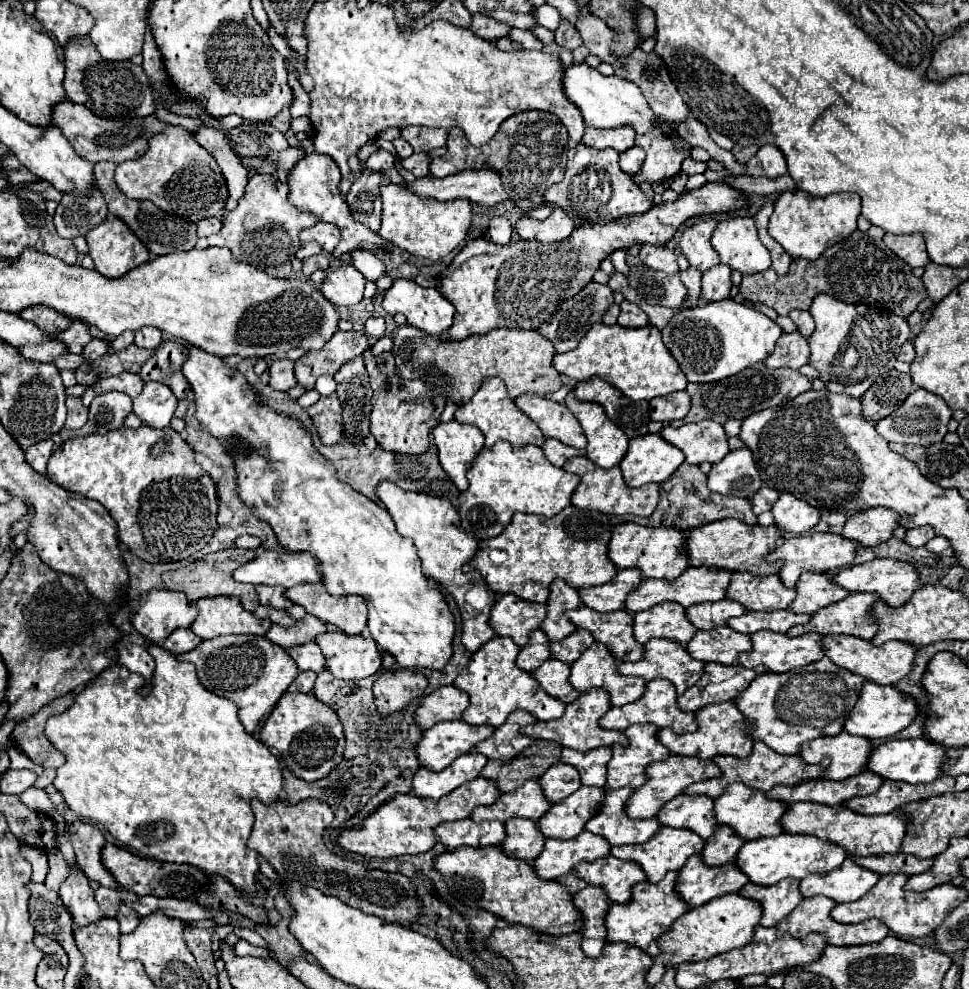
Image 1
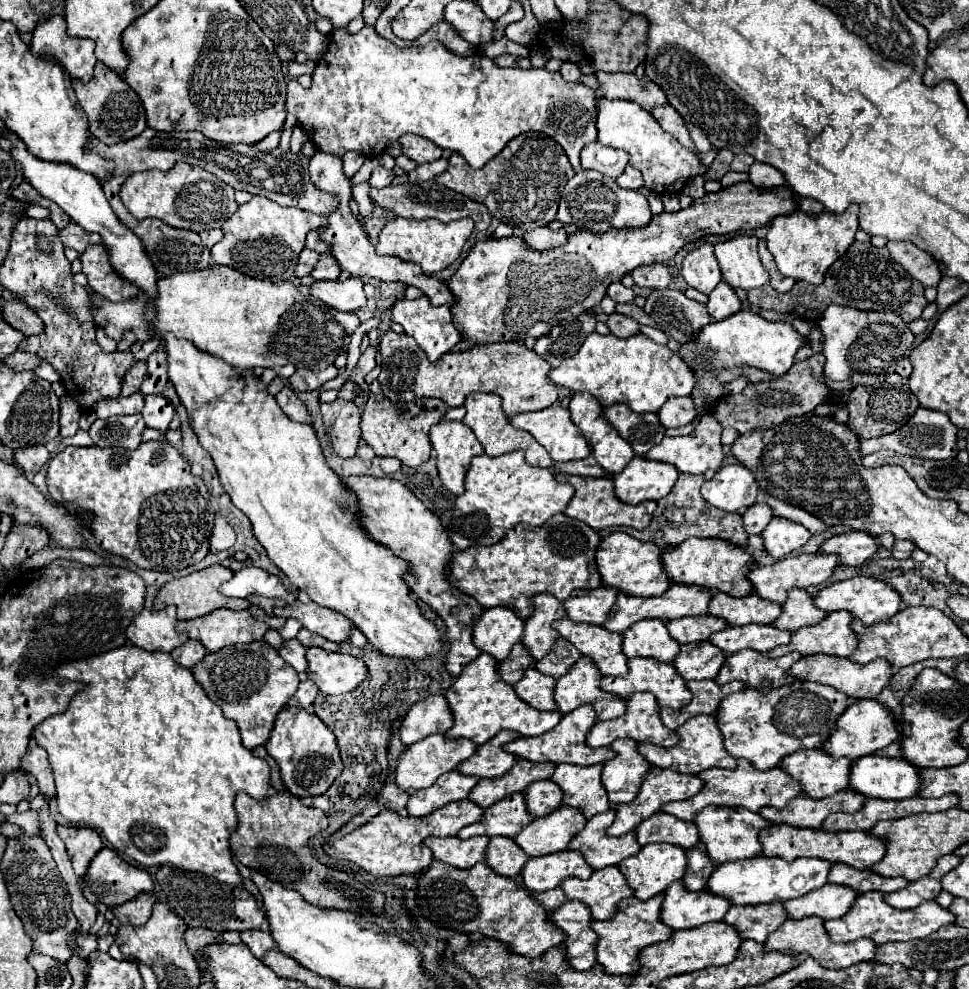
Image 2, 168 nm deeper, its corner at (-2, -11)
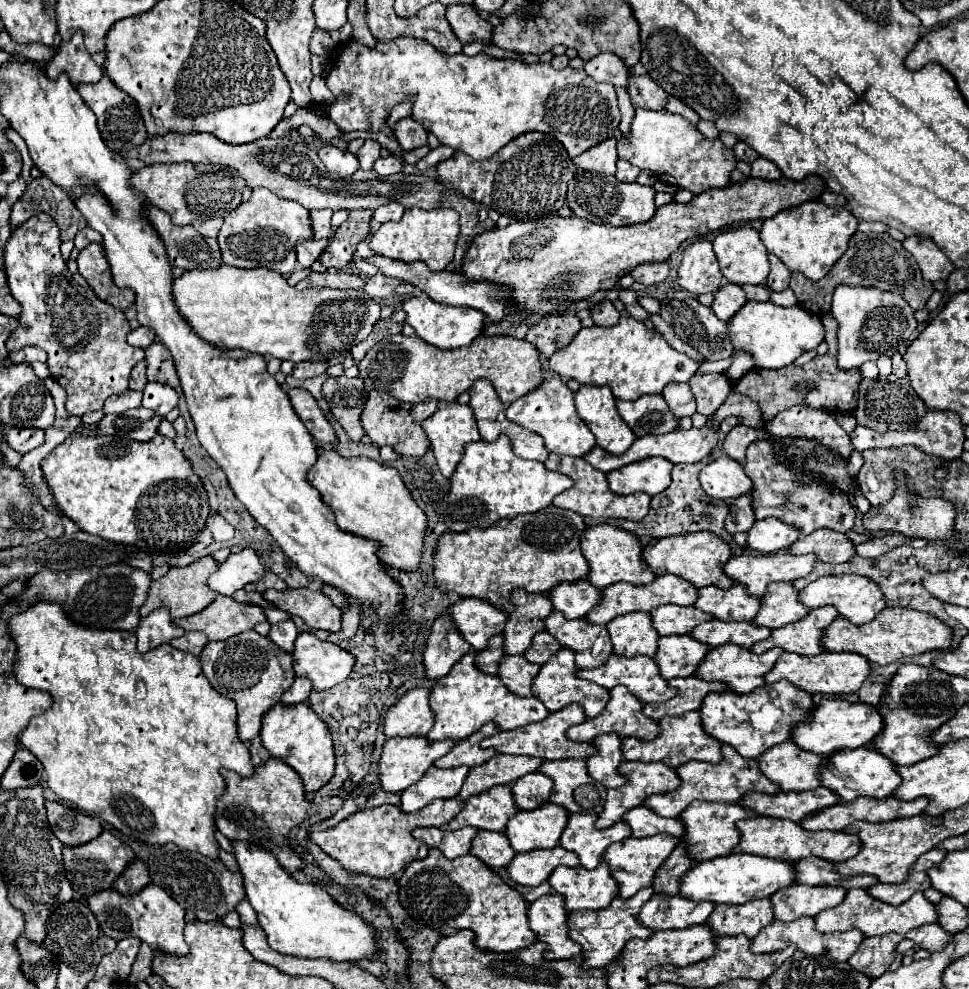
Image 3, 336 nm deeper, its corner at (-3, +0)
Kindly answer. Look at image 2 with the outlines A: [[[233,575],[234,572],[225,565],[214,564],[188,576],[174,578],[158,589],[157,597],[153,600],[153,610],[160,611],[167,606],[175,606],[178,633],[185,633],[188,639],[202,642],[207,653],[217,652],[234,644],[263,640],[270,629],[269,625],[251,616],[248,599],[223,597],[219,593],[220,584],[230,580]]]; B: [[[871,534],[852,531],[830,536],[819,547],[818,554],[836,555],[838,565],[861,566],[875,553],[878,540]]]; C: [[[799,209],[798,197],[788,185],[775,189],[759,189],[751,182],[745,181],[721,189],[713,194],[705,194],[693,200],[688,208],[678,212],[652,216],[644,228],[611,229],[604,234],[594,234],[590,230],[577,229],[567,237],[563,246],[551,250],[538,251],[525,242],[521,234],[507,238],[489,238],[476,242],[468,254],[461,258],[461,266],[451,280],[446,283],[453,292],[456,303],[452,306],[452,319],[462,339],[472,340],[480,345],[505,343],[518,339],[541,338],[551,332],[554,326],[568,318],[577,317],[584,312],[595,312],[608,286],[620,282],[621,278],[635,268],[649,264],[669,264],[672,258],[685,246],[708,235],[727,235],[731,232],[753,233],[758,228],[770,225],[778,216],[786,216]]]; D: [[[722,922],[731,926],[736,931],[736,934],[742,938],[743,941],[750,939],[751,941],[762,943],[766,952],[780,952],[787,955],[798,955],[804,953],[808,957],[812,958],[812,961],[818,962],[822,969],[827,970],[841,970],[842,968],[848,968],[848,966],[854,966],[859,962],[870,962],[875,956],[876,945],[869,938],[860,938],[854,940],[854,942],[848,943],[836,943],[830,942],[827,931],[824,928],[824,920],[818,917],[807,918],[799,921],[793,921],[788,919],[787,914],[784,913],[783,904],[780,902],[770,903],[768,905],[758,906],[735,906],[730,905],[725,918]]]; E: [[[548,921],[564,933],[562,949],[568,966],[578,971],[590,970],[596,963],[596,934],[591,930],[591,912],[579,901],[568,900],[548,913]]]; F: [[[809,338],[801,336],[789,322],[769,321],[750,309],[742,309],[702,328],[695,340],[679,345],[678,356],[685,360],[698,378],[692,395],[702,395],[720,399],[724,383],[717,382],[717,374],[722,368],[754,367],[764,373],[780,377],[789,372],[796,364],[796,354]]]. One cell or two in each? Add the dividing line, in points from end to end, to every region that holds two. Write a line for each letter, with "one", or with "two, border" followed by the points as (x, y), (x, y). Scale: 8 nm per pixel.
A: two, border (247, 609), (236, 610), (221, 607), (199, 617), (178, 621)
B: one
C: one
D: two, border (788, 919), (785, 919), (763, 943)
E: one
F: one

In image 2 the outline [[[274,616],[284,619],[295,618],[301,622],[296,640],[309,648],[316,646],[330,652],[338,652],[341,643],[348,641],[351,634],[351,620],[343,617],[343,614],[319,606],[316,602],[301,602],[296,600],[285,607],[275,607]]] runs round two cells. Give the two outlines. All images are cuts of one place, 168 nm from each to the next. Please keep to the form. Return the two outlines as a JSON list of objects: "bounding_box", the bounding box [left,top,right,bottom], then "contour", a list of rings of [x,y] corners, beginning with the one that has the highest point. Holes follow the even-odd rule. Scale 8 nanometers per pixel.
[{"bounding_box":[274,600,351,643],"contour":[[[296,600],[293,604],[285,607],[275,607],[274,616],[284,619],[295,618],[301,622],[302,628],[319,634],[330,642],[344,643],[348,641],[351,634],[351,620],[343,617],[343,614],[319,606],[316,602],[301,602]]]},{"bounding_box":[296,627,341,652],"contour":[[[302,627],[296,636],[296,640],[300,642],[302,646],[305,646],[306,649],[310,646],[316,646],[330,652],[338,652],[341,648],[341,643],[330,642],[330,640],[319,636],[319,634],[314,634],[314,632],[310,632],[310,630]]]}]

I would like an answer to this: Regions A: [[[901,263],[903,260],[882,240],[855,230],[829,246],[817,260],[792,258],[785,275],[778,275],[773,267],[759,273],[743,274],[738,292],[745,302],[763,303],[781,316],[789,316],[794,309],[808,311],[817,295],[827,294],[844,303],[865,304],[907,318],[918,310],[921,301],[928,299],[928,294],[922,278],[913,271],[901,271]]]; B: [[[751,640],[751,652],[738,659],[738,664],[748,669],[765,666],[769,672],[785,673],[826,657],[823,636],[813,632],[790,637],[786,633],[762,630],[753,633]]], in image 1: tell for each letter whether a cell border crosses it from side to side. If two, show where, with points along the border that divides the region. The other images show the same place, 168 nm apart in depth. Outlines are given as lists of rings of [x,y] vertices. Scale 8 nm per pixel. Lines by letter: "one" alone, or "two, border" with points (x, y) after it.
A: one
B: one

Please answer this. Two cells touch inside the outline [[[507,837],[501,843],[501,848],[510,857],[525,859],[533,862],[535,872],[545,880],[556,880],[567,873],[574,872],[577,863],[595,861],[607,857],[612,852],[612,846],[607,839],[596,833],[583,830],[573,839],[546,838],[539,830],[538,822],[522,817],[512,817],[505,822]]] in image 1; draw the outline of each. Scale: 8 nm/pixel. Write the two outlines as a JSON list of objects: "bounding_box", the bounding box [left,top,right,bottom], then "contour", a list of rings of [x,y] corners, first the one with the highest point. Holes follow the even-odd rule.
[{"bounding_box":[501,817,546,861],"contour":[[[512,817],[505,822],[507,837],[501,848],[510,857],[533,861],[545,847],[546,837],[539,830],[538,822],[522,817]]]},{"bounding_box":[534,830,612,880],"contour":[[[583,830],[573,839],[546,838],[541,854],[534,859],[535,872],[545,880],[556,880],[574,872],[577,863],[607,857],[612,846],[607,839]]]}]

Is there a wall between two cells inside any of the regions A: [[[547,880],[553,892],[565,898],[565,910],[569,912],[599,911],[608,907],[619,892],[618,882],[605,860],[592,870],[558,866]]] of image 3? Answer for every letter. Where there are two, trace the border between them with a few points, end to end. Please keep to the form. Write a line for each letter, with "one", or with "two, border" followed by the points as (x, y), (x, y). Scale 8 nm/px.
A: one

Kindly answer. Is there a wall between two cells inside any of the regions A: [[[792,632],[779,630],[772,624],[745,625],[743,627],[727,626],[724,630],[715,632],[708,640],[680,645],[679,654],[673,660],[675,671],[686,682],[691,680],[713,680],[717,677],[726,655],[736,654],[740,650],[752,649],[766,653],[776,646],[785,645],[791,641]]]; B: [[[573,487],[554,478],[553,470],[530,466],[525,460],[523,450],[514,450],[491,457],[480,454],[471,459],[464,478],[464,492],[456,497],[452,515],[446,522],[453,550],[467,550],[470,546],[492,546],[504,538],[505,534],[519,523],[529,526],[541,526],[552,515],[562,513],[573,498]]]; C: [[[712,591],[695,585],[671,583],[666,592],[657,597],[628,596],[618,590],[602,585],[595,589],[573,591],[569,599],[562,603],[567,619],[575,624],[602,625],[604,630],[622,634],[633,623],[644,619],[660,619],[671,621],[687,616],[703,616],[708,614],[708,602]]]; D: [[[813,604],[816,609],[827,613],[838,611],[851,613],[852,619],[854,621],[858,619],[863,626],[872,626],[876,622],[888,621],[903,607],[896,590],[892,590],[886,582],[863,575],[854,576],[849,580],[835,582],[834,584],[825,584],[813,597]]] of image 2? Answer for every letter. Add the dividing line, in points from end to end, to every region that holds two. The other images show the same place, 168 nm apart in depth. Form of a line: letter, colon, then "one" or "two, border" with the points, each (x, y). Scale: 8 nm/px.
A: two, border (707, 640), (716, 645), (725, 655)
B: one
C: two, border (620, 593), (614, 600), (602, 625)
D: one

